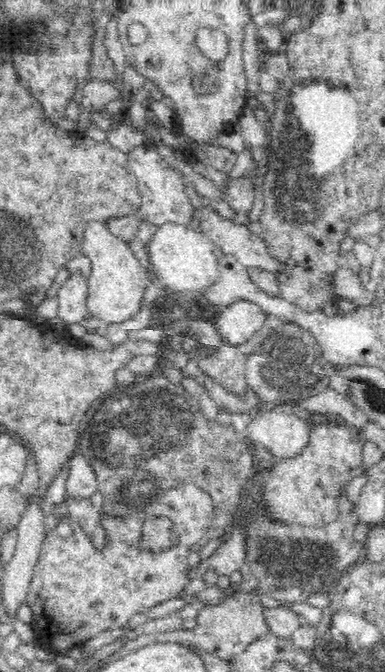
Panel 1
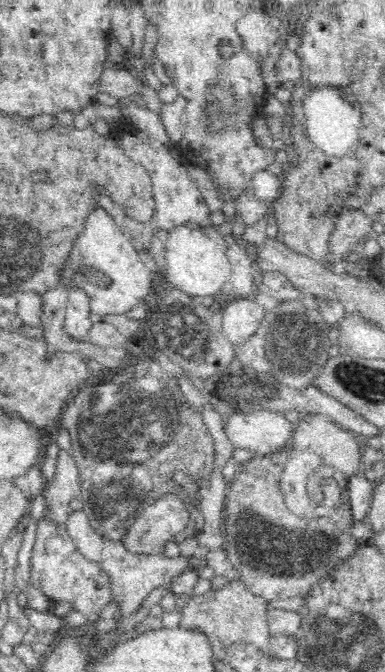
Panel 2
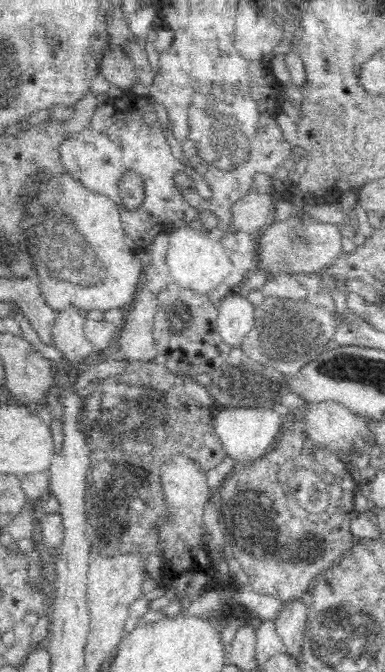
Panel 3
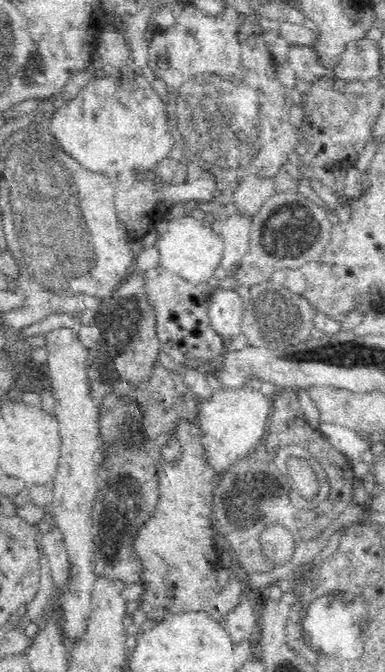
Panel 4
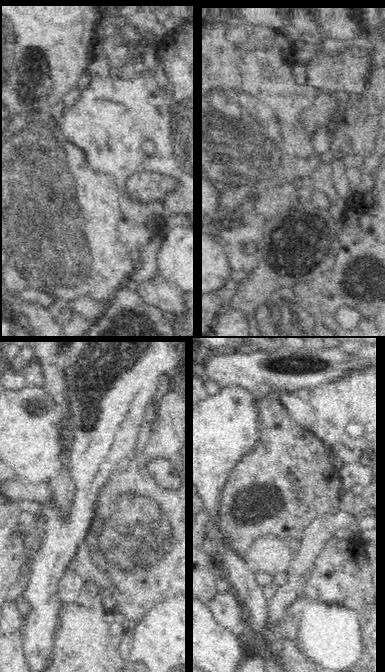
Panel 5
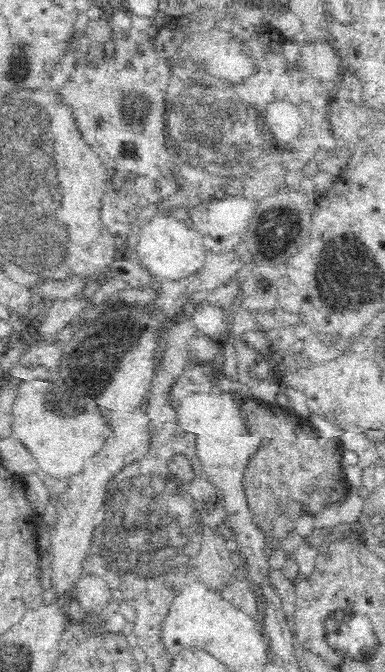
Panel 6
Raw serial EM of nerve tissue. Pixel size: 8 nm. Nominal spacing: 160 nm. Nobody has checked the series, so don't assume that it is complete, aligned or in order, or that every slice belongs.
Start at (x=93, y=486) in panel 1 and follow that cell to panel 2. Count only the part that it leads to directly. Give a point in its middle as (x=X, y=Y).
(x=64, y=488)

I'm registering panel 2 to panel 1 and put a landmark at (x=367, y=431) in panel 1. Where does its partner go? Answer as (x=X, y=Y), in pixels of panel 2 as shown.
(x=357, y=428)

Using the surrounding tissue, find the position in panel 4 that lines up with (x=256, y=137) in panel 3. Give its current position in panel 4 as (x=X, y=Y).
(x=252, y=128)

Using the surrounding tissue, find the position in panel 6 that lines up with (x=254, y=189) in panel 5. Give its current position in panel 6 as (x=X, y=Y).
(x=235, y=180)

